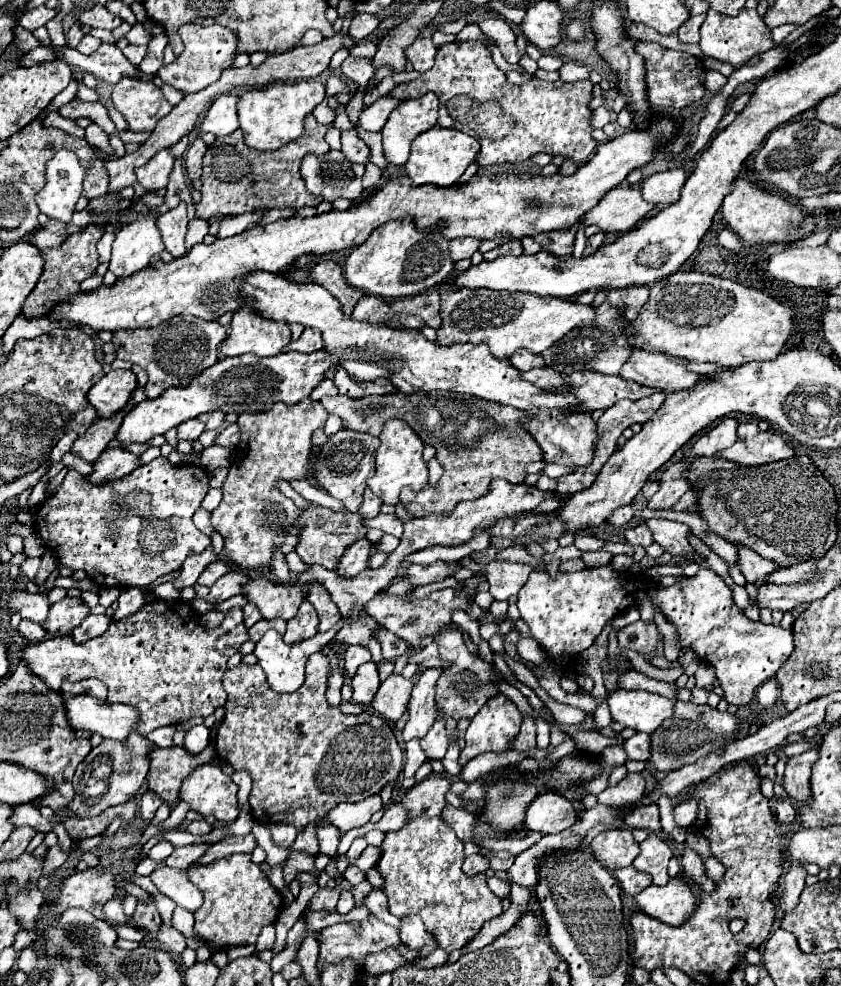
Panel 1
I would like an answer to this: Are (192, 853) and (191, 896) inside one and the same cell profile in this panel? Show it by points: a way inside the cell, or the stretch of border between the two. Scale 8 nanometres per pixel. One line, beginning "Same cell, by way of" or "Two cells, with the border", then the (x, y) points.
Two cells, with the border (163, 866), (186, 870)

